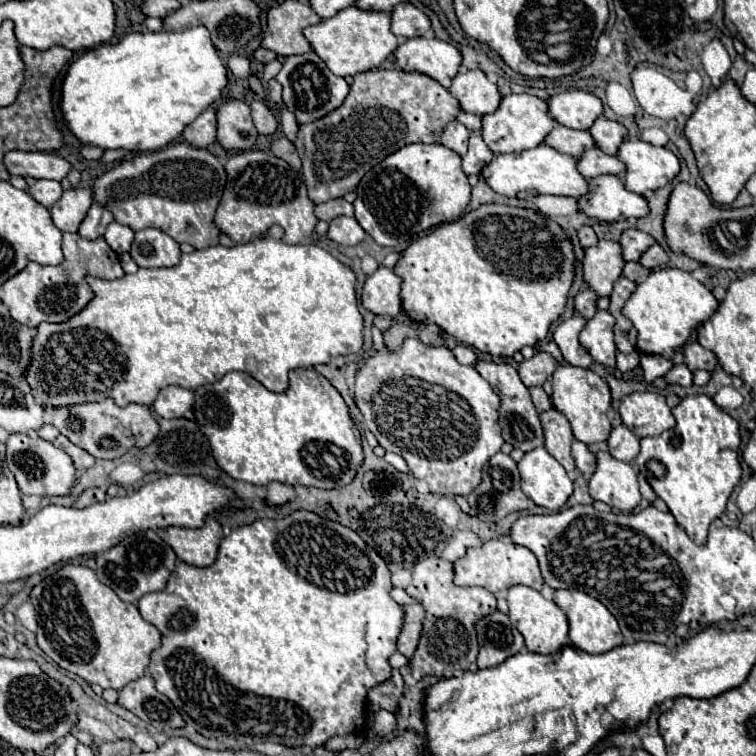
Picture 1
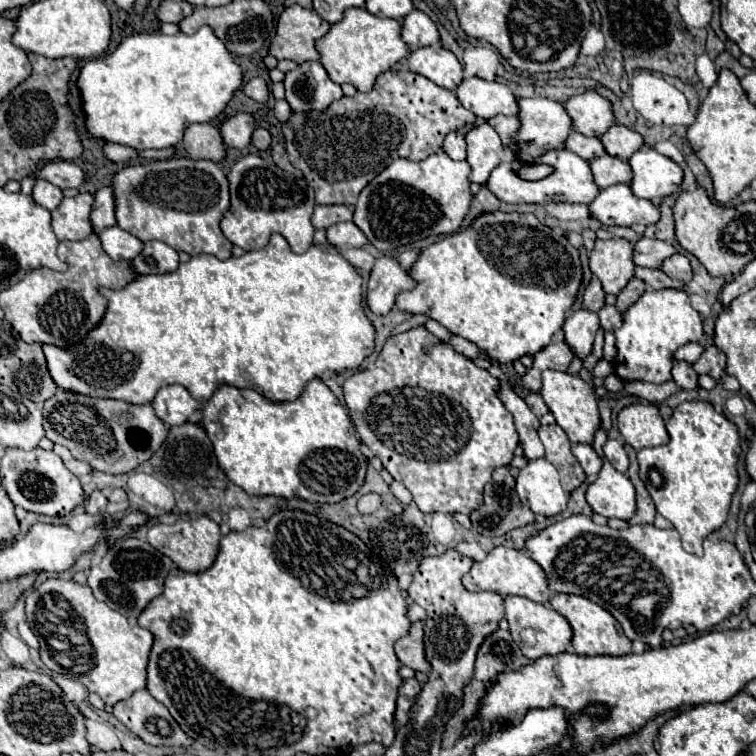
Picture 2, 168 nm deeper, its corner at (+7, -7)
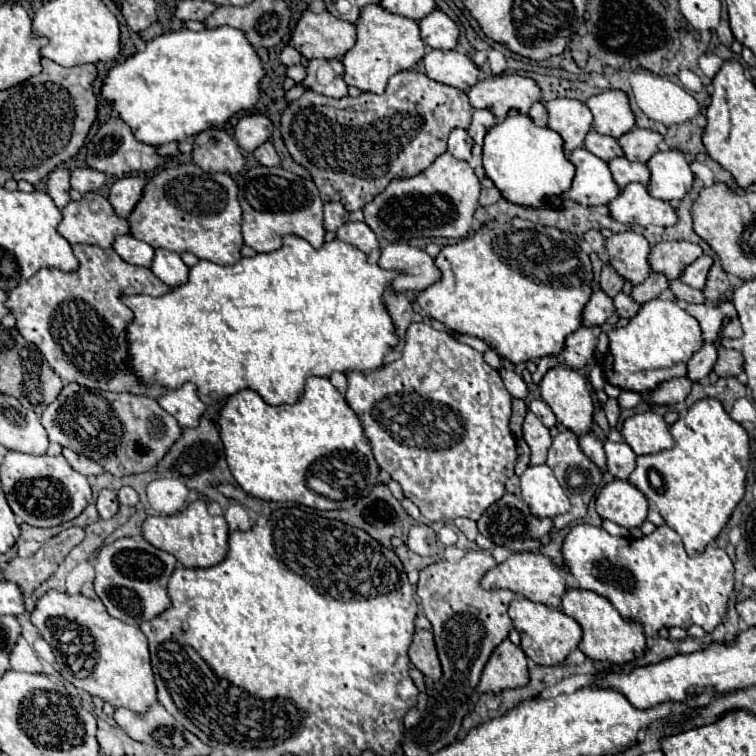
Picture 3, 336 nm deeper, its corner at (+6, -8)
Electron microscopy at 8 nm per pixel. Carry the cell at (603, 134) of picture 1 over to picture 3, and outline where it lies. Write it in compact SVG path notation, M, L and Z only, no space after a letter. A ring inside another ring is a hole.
M635 127L633 131L625 133L619 139L625 157L629 161L639 161L639 163L647 163L649 157L653 157L653 153L659 151L659 145L663 143L663 135L655 133L651 129L639 129Z

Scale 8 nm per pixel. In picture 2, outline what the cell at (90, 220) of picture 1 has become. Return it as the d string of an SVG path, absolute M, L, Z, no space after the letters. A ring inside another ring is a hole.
M102 188L96 192L94 196L94 206L92 206L92 214L90 214L94 232L102 232L108 226L116 224L114 218L114 196L112 196L112 188Z

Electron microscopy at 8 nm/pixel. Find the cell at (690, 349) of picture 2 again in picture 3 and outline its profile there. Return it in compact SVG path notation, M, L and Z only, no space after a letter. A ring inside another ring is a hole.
M725 301L719 303L719 305L713 305L713 303L703 303L703 305L687 303L687 305L683 305L683 309L699 321L705 341L717 341L717 333L723 327L723 319L737 315L735 307L731 303L725 303Z

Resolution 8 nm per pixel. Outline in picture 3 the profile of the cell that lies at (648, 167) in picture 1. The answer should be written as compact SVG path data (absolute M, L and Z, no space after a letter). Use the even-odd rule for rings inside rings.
M669 149L655 153L649 163L651 181L649 181L649 193L657 199L673 201L683 199L691 187L693 187L693 171L689 169L689 161L683 151Z

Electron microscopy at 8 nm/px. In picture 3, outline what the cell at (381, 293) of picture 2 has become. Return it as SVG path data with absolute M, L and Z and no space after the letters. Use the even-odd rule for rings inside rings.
M391 243L381 251L383 269L403 271L393 279L395 291L423 291L441 279L441 271L423 249L407 243Z

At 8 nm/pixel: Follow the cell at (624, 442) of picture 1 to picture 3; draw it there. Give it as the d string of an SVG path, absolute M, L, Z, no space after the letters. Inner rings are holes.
M605 441L605 455L607 455L607 471L617 479L629 479L637 459L633 449L627 443Z

